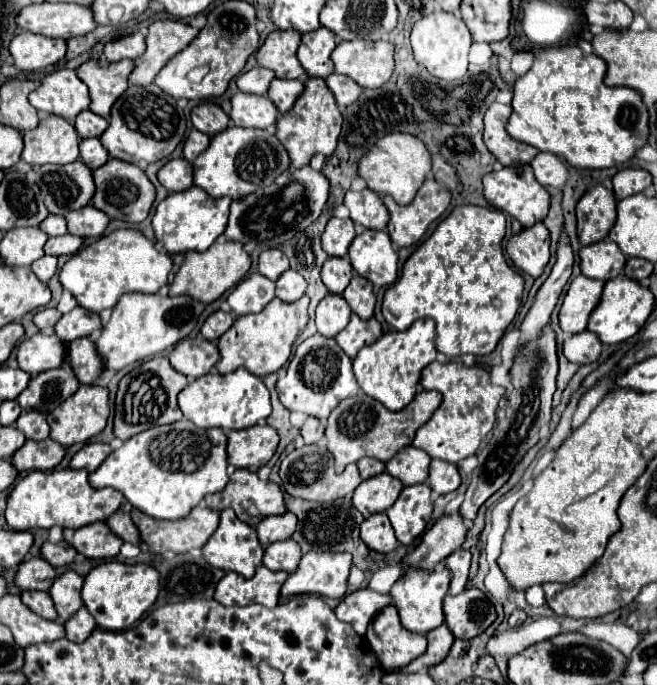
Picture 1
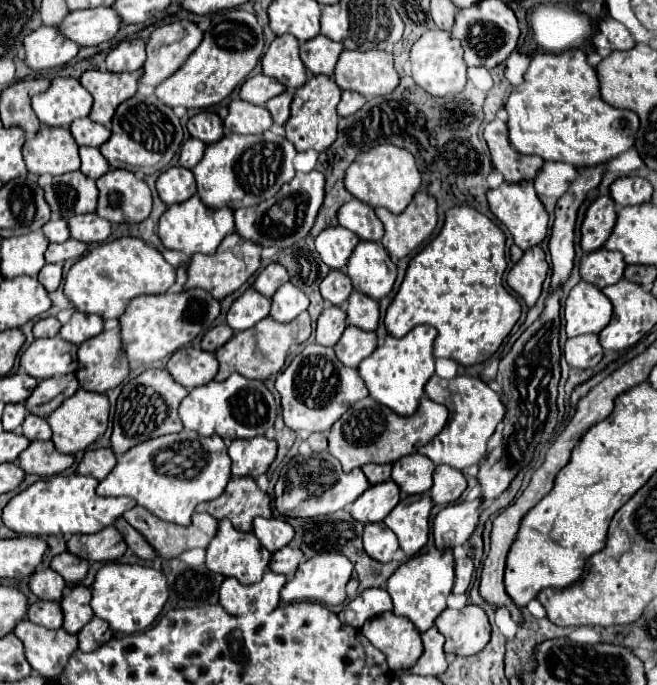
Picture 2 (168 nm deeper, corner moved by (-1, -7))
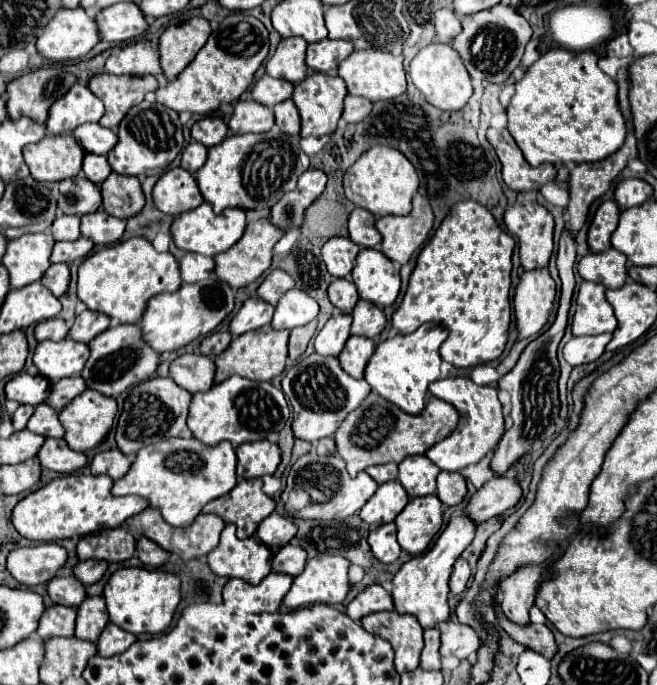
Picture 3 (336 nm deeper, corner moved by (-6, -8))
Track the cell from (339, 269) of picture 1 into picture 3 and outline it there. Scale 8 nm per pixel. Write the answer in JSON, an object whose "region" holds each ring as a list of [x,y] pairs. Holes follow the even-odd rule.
{"region":[[[335,278],[329,288],[327,288],[327,294],[329,294],[329,300],[335,308],[339,308],[343,314],[351,314],[357,300],[359,300],[359,294],[357,294],[357,288],[351,280],[347,278]]]}

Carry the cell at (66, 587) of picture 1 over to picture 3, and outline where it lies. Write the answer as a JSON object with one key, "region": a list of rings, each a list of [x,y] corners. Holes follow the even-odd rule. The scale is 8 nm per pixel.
{"region":[[[87,596],[81,602],[81,606],[77,608],[75,636],[79,640],[95,642],[107,622],[109,622],[109,618],[107,618],[103,596]]]}

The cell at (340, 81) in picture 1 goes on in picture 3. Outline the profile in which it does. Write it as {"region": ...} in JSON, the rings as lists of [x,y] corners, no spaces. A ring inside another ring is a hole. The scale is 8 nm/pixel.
{"region":[[[347,96],[347,98],[345,98],[343,118],[345,118],[349,124],[361,122],[369,112],[371,112],[371,102],[369,102],[367,98],[359,98],[359,96]]]}

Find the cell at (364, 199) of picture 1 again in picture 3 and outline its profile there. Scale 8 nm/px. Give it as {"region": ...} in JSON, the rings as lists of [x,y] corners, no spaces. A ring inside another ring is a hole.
{"region":[[[355,208],[349,214],[349,238],[361,248],[375,248],[381,242],[381,234],[375,228],[375,216],[365,208]]]}

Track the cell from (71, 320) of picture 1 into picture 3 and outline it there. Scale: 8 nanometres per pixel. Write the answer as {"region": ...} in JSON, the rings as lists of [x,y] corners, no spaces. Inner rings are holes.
{"region":[[[85,310],[79,316],[75,316],[75,322],[69,330],[69,338],[73,338],[75,342],[85,342],[87,344],[107,328],[109,328],[109,316],[105,316],[101,312]]]}

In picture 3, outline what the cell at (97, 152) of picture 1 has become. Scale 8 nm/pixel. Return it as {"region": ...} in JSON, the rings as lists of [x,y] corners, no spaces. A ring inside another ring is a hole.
{"region":[[[85,154],[85,158],[83,158],[83,172],[85,172],[85,176],[91,182],[101,184],[111,174],[111,166],[109,166],[109,162],[107,162],[105,156]]]}

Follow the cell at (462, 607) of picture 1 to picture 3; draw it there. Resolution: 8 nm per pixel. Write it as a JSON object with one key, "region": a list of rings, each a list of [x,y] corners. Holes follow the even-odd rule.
{"region":[[[447,620],[439,622],[439,632],[441,632],[441,656],[457,656],[459,660],[471,658],[475,650],[479,650],[479,634],[461,622]]]}

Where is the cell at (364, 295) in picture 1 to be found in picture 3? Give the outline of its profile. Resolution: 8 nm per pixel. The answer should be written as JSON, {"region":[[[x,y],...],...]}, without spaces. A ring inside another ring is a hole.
{"region":[[[359,300],[351,316],[353,316],[351,334],[365,336],[365,338],[379,336],[381,330],[385,328],[385,322],[387,322],[383,310],[379,306],[367,302],[367,300]]]}

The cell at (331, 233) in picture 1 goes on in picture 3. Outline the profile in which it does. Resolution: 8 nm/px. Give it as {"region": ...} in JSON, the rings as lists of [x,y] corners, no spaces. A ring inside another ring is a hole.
{"region":[[[335,236],[327,240],[325,246],[321,248],[323,262],[327,264],[327,270],[335,278],[343,278],[353,270],[357,252],[359,252],[359,246],[351,242],[351,238],[345,238],[345,236]]]}

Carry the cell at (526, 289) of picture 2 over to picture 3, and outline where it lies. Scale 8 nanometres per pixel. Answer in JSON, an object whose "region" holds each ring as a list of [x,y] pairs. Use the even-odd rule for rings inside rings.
{"region":[[[547,266],[543,270],[527,270],[521,274],[513,296],[519,338],[535,336],[543,330],[553,300],[555,280],[551,278]]]}

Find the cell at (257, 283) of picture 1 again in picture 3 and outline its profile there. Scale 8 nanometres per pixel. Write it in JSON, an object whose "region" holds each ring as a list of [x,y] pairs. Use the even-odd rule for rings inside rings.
{"region":[[[253,296],[253,298],[245,300],[243,306],[239,308],[239,312],[233,316],[233,320],[229,324],[229,332],[233,336],[241,336],[245,332],[257,330],[257,328],[261,328],[261,326],[271,322],[273,310],[275,308],[271,304],[267,304],[259,296]]]}

